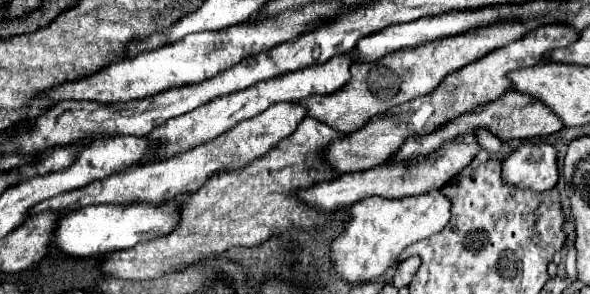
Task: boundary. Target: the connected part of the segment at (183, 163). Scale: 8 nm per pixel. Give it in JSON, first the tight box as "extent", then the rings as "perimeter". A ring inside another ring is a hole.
{"extent":[30,103,308,215],"perimeter":[[[276,103],[262,111],[260,115],[246,119],[232,127],[230,131],[222,133],[214,141],[202,143],[198,147],[192,147],[190,151],[184,151],[182,155],[174,155],[174,159],[162,159],[162,163],[146,163],[146,165],[134,165],[124,169],[122,173],[114,173],[106,177],[104,181],[92,181],[86,187],[60,193],[52,199],[46,199],[32,207],[30,215],[38,215],[46,209],[54,211],[72,211],[86,205],[100,205],[100,203],[136,203],[136,201],[150,201],[150,203],[162,203],[168,199],[174,199],[184,193],[196,193],[210,175],[222,169],[240,169],[248,163],[256,161],[258,157],[266,155],[274,145],[278,145],[282,139],[292,135],[296,131],[298,123],[308,115],[304,105],[298,103]]]}

